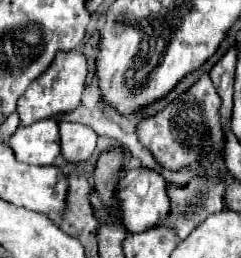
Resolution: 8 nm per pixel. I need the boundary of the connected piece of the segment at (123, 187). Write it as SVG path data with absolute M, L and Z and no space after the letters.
M139 168L139 170L127 170L125 176L119 182L119 200L121 200L121 218L125 222L125 228L129 232L145 232L149 228L155 228L161 224L169 212L169 194L167 194L167 182L165 178L151 170L151 168Z

